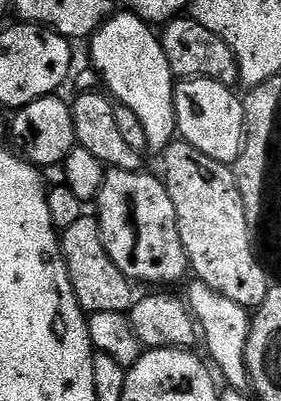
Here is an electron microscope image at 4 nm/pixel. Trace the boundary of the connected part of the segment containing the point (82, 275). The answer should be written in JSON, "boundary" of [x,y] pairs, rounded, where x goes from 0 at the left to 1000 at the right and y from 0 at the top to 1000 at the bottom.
{"boundary":[[[288,539],[281,556],[231,571],[214,584],[214,594],[217,631],[231,638],[246,693],[274,738],[274,758],[317,786],[338,781],[456,783],[480,748],[477,713],[459,693],[438,686],[438,676],[409,666],[395,636],[381,636],[381,616],[359,594],[359,564],[349,561],[342,539]]]}

